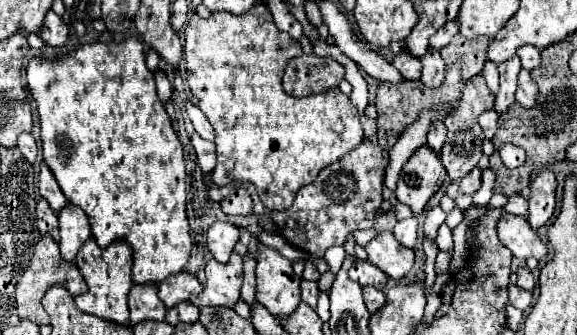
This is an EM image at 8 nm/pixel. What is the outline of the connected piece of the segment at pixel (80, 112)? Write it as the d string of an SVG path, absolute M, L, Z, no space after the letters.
M138 39L122 43L82 45L64 59L30 59L26 67L28 91L36 99L42 125L42 157L56 177L66 199L80 207L92 227L98 247L124 239L132 247L132 281L138 285L160 283L184 271L192 237L186 217L186 171L182 145L172 129L166 109L158 103L154 75L144 61Z

